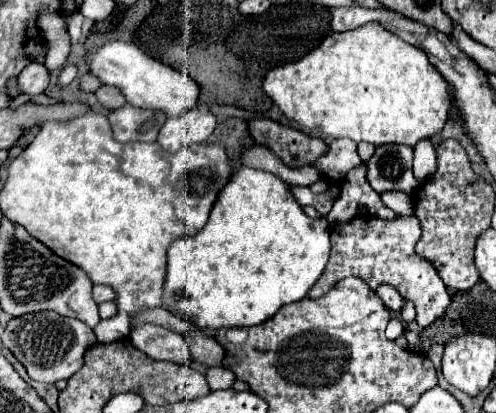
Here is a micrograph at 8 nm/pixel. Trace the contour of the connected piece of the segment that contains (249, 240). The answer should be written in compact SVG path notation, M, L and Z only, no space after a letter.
M237 168L203 230L169 246L163 304L199 328L263 324L281 306L307 296L325 270L329 232L327 218L309 218L283 180L269 172Z

